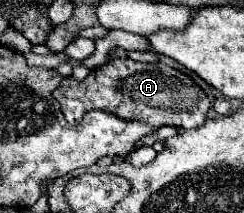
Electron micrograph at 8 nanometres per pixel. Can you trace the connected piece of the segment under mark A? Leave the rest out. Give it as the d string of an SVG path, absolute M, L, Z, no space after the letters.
M120 58L94 68L82 82L76 82L74 78L64 78L54 96L60 102L68 124L78 124L82 120L82 114L90 110L104 110L122 120L146 122L154 128L198 128L206 122L206 114L210 110L208 96L188 74L164 62L142 64Z

